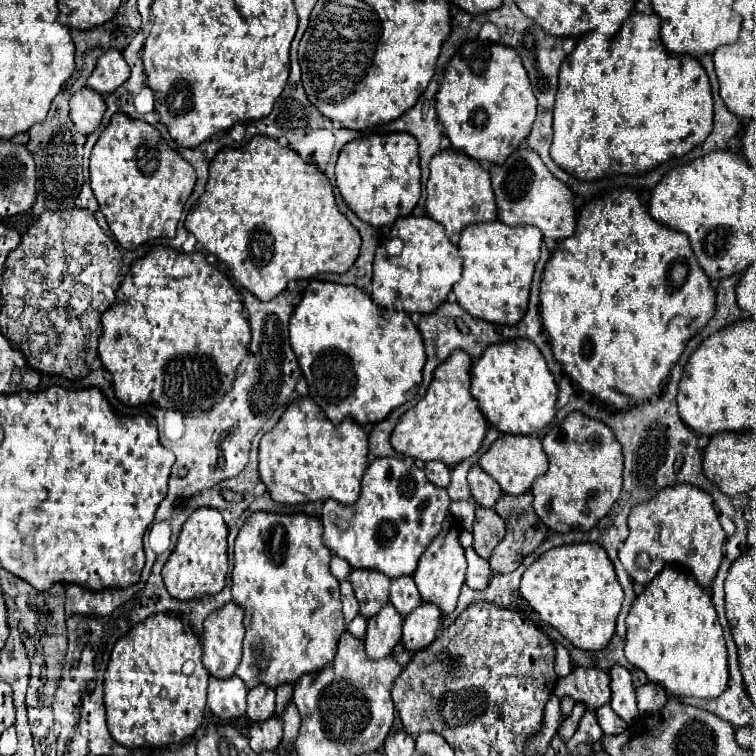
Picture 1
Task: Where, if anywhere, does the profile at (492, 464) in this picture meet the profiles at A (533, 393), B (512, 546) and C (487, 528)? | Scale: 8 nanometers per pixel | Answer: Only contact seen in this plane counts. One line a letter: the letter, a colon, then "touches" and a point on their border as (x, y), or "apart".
A: touches (519, 434)
B: touches (517, 494)
C: apart

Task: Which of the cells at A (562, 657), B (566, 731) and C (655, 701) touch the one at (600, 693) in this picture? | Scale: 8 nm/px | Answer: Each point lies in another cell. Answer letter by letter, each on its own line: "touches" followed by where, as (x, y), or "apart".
A: touches (567, 674)
B: touches (582, 703)
C: apart

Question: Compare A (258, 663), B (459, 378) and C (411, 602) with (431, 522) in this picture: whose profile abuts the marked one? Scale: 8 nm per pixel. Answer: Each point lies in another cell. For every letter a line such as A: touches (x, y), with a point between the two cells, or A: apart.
A: touches (321, 537)
B: touches (408, 456)
C: touches (401, 575)

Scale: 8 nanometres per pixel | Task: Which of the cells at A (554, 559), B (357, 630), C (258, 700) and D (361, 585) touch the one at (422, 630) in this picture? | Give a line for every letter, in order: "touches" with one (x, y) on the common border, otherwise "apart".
A: apart
B: apart
C: apart
D: apart

